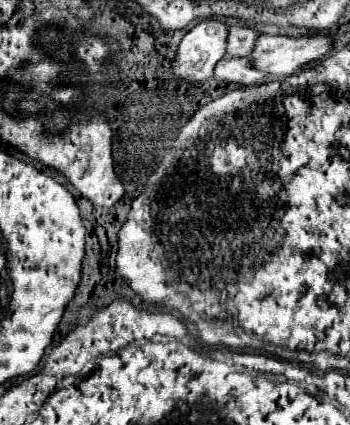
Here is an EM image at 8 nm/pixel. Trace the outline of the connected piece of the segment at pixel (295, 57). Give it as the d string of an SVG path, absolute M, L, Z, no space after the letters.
M260 35L248 55L252 67L266 77L288 77L298 67L322 59L330 49L332 39L326 35L290 39L282 35Z

